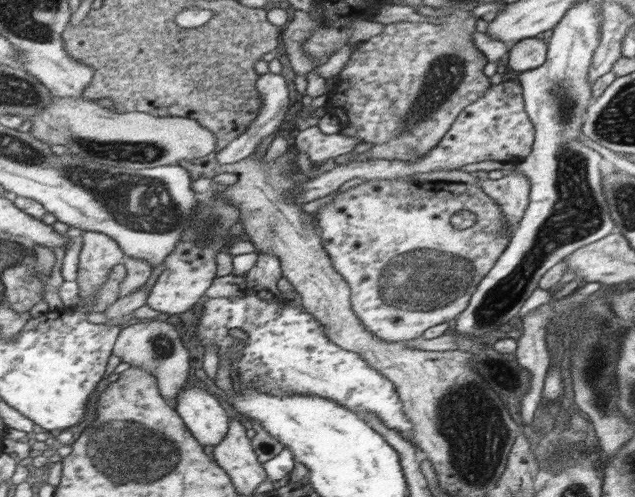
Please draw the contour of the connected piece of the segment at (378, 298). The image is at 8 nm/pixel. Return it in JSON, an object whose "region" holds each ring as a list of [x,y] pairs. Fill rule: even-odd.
{"region":[[[368,180],[368,182],[363,182],[346,192],[338,194],[328,206],[320,208],[315,213],[319,226],[322,228],[324,247],[330,253],[330,259],[334,260],[334,268],[346,277],[346,281],[352,289],[353,310],[373,334],[389,342],[406,342],[410,339],[416,339],[424,334],[429,327],[448,323],[448,321],[452,321],[452,319],[456,319],[462,314],[469,306],[469,301],[472,299],[474,290],[481,283],[481,279],[493,270],[497,260],[507,250],[513,232],[511,227],[505,223],[501,207],[493,200],[492,196],[486,195],[485,191],[478,185],[460,182],[442,181],[426,184],[406,182],[405,180]],[[460,210],[468,210],[477,215],[473,226],[468,228],[453,226],[453,215]]]}

